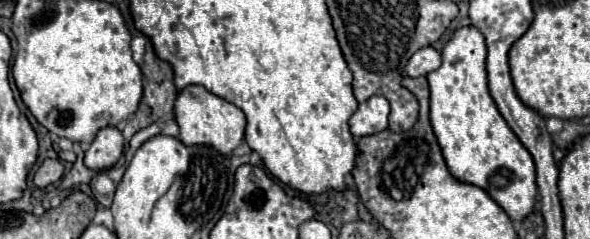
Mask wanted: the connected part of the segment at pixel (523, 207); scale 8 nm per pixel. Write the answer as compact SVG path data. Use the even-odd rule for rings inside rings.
M475 26L459 28L445 44L441 56L441 66L429 72L427 80L431 88L431 126L451 176L483 188L511 220L527 218L537 204L535 164L489 94L483 34Z

